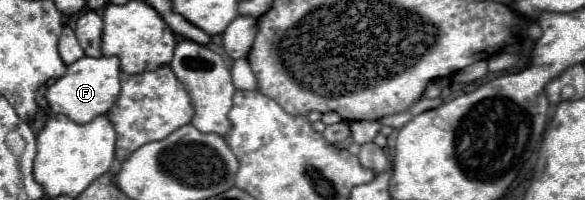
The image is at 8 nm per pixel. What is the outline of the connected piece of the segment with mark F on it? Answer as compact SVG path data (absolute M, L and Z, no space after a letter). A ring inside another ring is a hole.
M82 57L76 63L72 63L72 71L68 71L64 77L60 77L54 85L46 91L46 101L52 113L62 113L70 121L84 125L90 123L94 117L106 115L110 107L116 103L116 97L120 93L120 65L118 57Z

